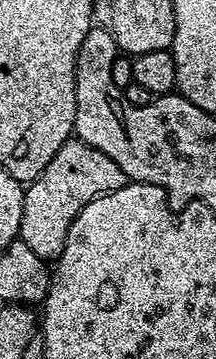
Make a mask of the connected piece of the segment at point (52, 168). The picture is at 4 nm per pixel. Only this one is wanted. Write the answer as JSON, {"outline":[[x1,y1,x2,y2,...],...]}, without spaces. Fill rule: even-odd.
{"outline":[[71,138,47,162,39,178,28,181,23,198,23,218,21,219,21,239,34,254,46,262,56,262,63,254,67,242,67,230,71,222,95,198,108,192,119,190,127,182,127,177,103,150,95,150,83,141]]}

